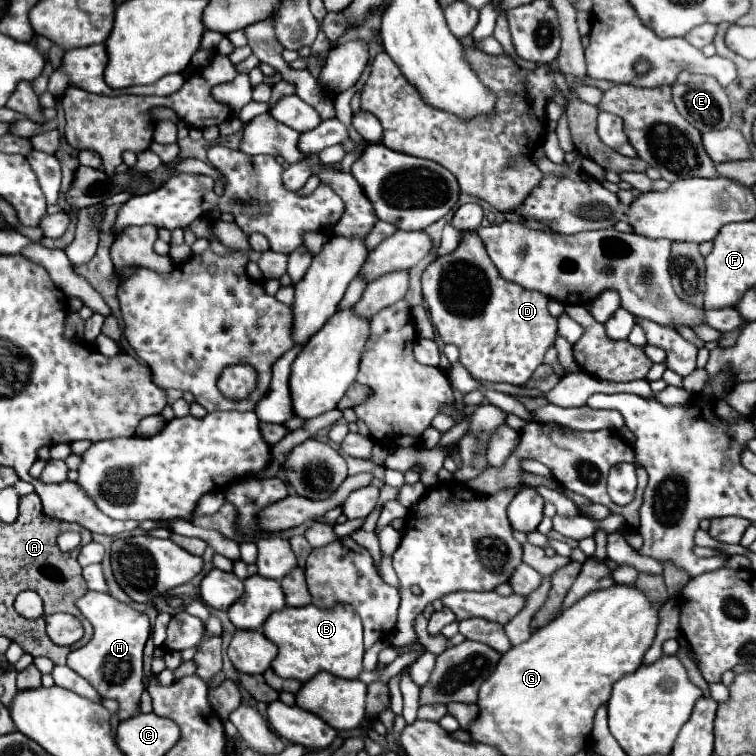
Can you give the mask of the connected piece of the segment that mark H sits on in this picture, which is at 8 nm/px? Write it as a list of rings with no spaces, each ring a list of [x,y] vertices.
[[[88,591],[78,607],[82,615],[92,623],[94,635],[88,645],[68,653],[68,667],[84,677],[102,697],[118,701],[118,721],[130,719],[140,709],[140,695],[144,691],[144,671],[142,671],[142,651],[150,637],[148,615],[120,603],[108,593]]]

